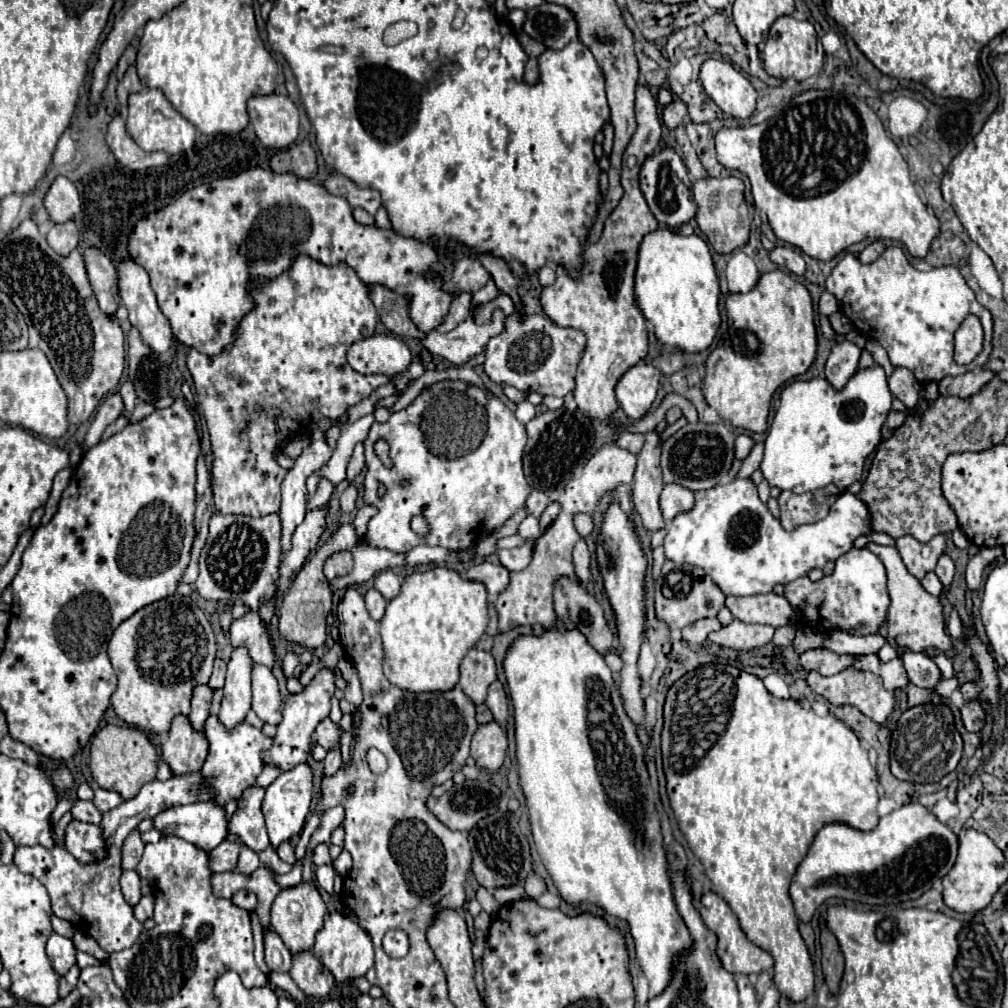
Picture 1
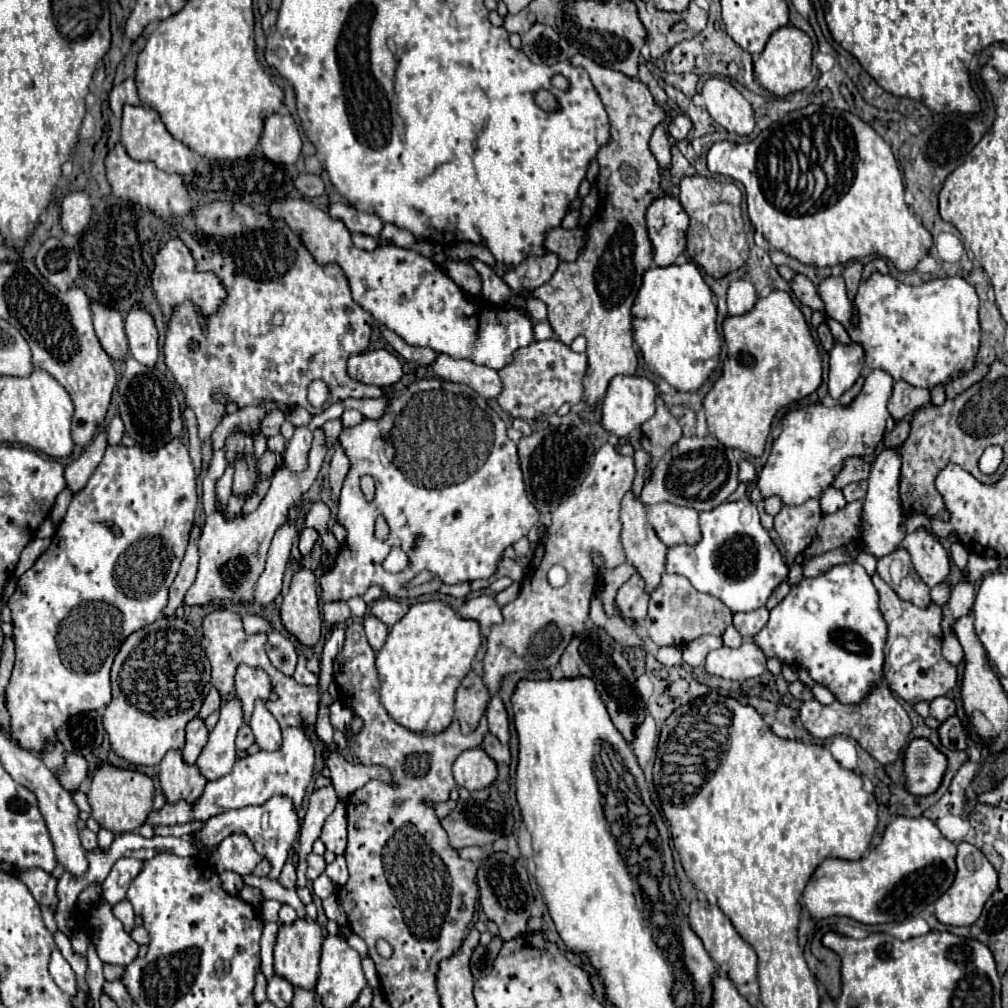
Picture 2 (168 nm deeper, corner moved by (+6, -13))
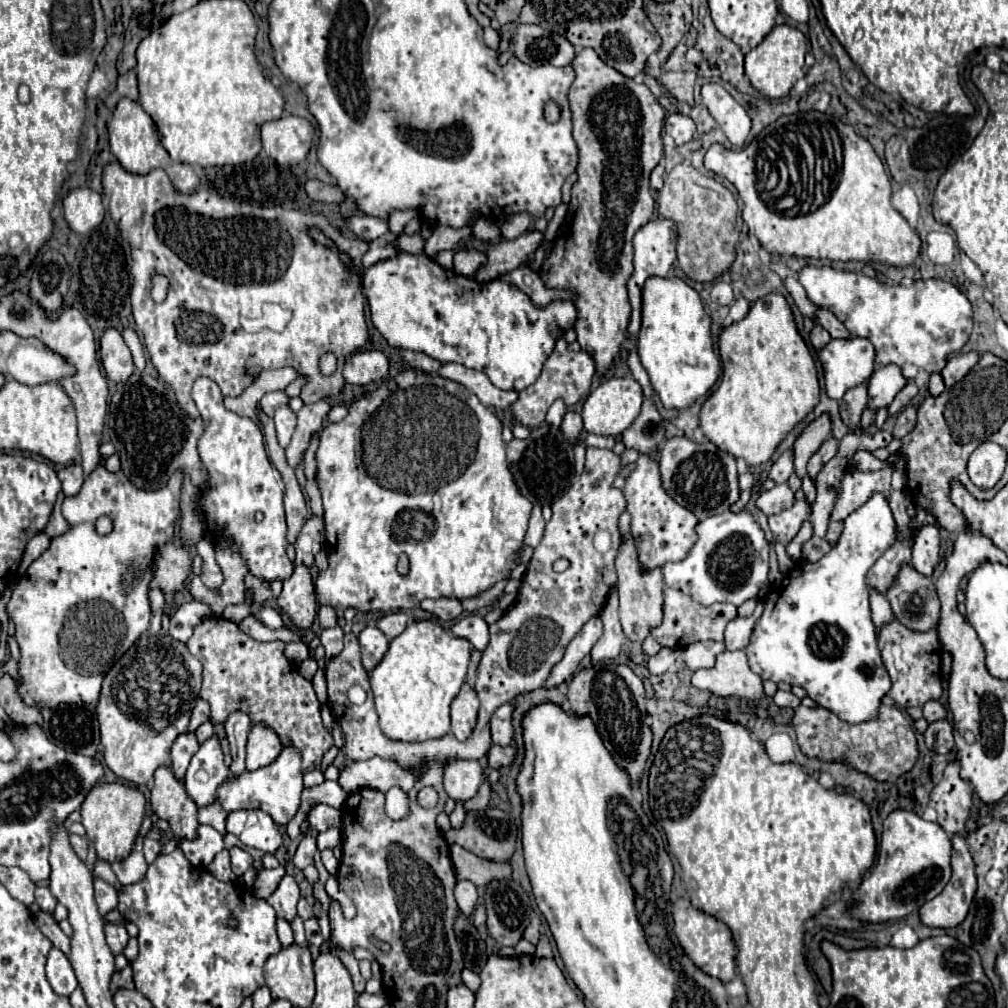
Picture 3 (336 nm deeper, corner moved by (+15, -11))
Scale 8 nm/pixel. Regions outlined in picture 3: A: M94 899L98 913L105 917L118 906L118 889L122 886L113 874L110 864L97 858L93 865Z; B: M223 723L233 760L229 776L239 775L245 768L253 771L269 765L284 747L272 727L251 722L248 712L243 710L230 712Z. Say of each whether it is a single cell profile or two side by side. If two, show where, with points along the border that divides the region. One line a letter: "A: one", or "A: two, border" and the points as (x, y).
A: two, border (94, 878), (106, 880), (117, 889)
B: two, border (252, 722), (249, 725), (246, 736), (246, 767)

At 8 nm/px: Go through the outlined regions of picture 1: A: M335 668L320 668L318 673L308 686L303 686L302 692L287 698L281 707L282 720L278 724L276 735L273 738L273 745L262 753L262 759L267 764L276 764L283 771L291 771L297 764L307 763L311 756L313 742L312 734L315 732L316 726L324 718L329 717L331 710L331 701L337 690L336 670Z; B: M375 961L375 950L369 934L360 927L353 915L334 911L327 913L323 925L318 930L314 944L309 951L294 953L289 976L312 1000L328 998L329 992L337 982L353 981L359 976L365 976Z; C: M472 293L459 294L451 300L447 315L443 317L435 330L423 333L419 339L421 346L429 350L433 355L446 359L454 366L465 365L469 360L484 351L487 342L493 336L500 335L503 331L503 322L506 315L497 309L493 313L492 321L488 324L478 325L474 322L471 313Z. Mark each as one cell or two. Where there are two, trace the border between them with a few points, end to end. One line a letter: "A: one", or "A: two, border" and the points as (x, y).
A: one
B: two, border (311, 950), (324, 966), (336, 981)
C: two, border (471, 317), (467, 317), (448, 331), (440, 332), (435, 329)

